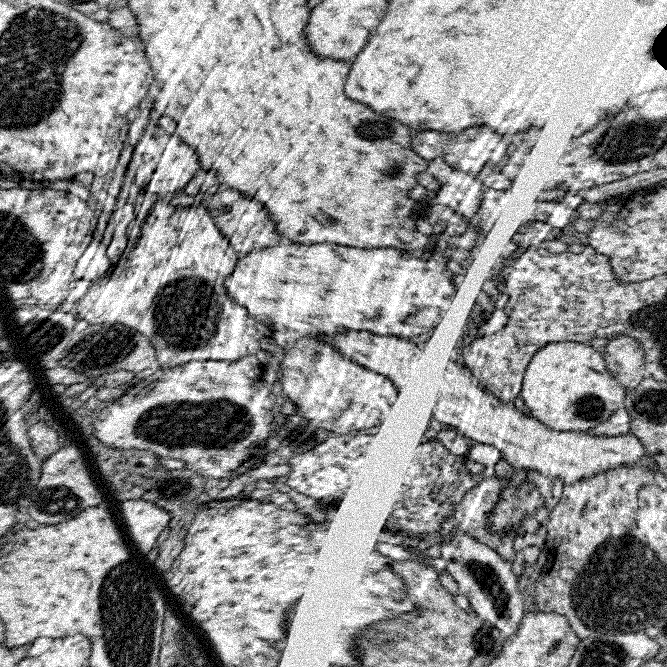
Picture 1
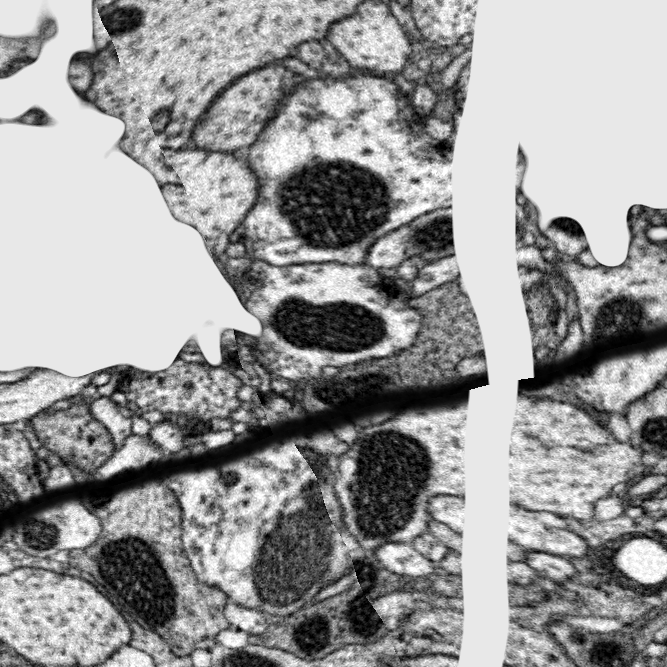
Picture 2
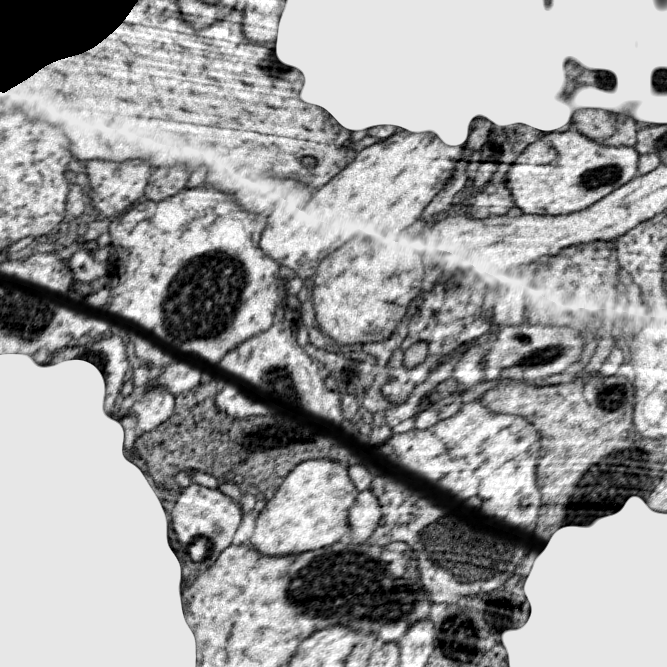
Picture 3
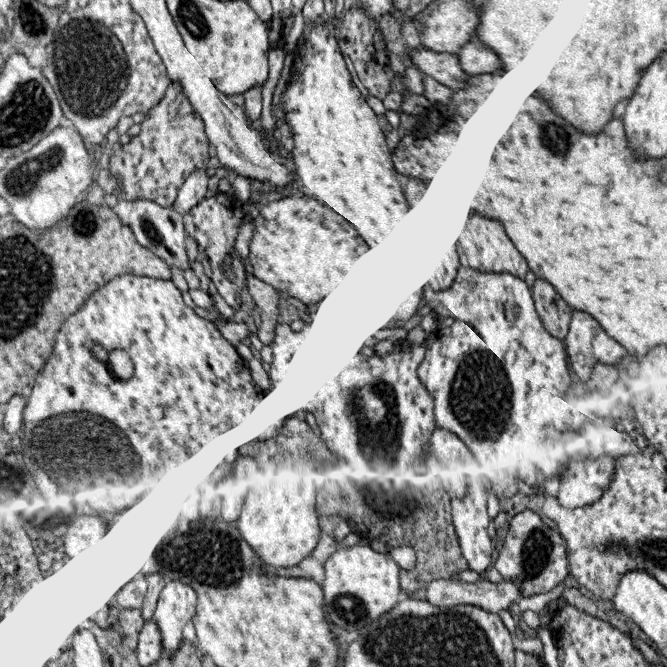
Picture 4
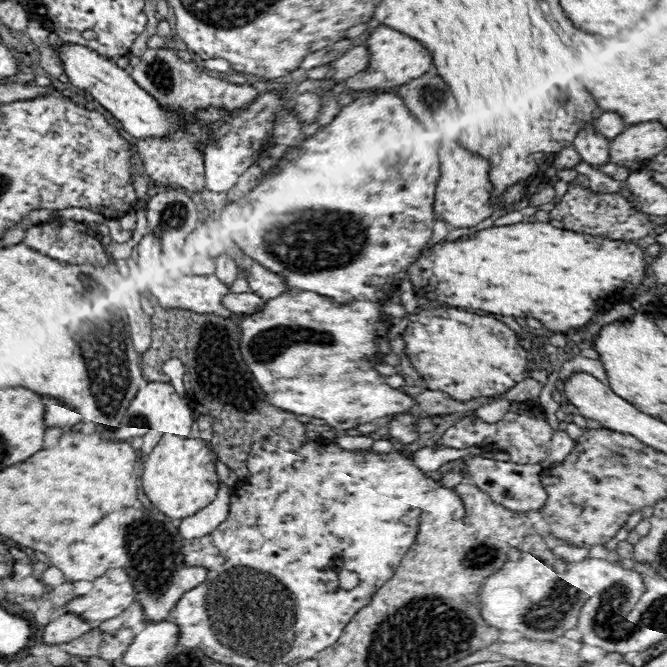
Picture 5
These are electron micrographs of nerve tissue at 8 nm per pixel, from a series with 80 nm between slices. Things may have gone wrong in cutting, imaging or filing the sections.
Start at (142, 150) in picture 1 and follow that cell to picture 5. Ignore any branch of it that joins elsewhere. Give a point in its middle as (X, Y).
(396, 61)

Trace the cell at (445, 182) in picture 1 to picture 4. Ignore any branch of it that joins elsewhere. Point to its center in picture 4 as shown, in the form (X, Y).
(442, 68)

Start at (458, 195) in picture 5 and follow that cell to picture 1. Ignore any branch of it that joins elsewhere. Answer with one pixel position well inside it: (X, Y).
(248, 227)

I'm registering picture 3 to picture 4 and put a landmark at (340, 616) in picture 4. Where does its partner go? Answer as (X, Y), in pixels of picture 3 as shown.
(196, 557)

